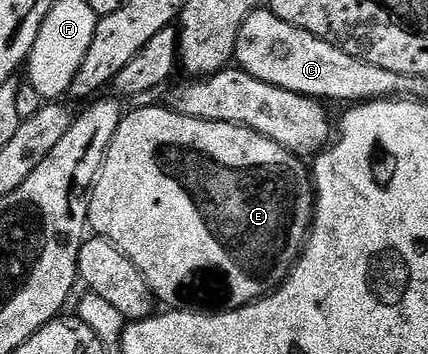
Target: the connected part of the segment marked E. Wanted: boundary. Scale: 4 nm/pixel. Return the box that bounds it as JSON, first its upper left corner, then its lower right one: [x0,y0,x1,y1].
[86,106,314,309]

